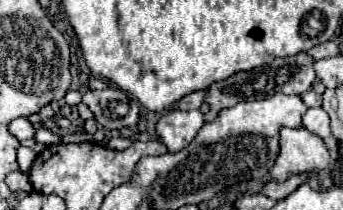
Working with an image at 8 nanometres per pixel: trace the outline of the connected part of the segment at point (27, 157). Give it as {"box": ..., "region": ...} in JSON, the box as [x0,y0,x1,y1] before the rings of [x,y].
{"box":[18,147,36,173],"region":[[[20,147],[18,149],[18,167],[20,167],[22,173],[30,171],[34,159],[36,159],[36,153],[32,149],[28,149],[28,147]]]}

